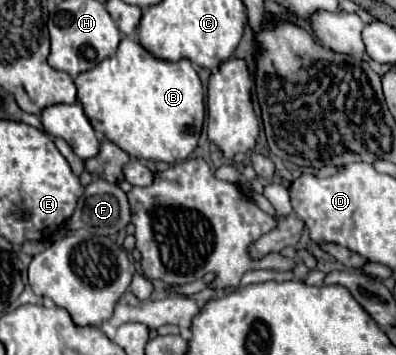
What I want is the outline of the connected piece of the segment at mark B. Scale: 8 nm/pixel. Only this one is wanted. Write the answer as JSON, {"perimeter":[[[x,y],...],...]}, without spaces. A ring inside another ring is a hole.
{"perimeter":[[[121,38],[117,54],[113,58],[105,58],[101,64],[97,64],[97,68],[79,74],[75,78],[75,86],[77,102],[83,106],[83,112],[85,116],[89,116],[89,122],[93,124],[95,132],[117,144],[131,158],[175,164],[189,158],[189,154],[197,148],[205,120],[205,102],[201,80],[189,60],[157,60],[137,40]]]}

